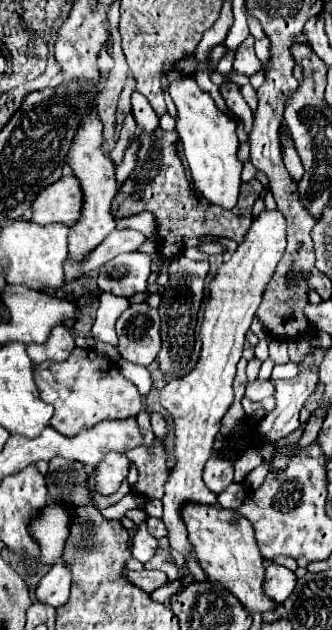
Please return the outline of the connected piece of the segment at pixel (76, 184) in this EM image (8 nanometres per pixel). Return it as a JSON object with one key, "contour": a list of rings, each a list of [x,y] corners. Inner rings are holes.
{"contour":[[[74,175],[62,177],[60,181],[52,183],[32,203],[34,215],[32,221],[40,225],[48,223],[66,223],[72,225],[76,219],[80,219],[82,209],[82,193],[80,193],[80,181],[76,181]]]}

